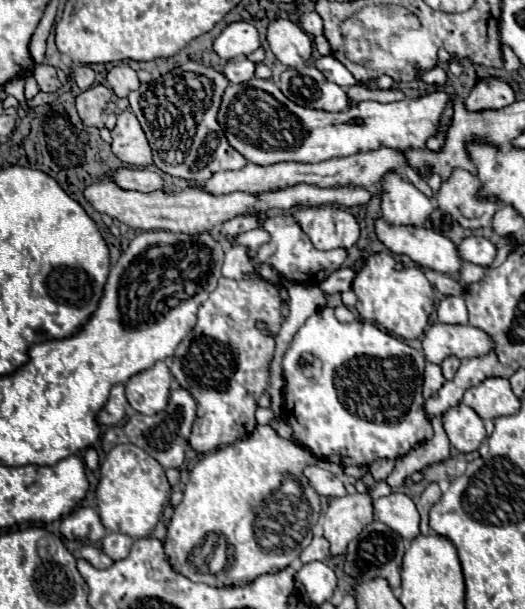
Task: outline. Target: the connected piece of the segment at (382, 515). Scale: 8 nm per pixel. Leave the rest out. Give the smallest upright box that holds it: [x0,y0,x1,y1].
[374,492,420,538]

